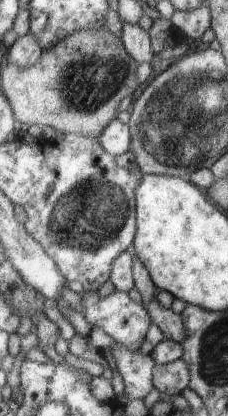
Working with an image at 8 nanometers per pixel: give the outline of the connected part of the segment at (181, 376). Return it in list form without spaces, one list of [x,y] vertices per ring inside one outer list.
[[[182,359],[167,365],[155,364],[152,371],[152,386],[167,395],[181,395],[183,389],[189,386],[190,368]]]

